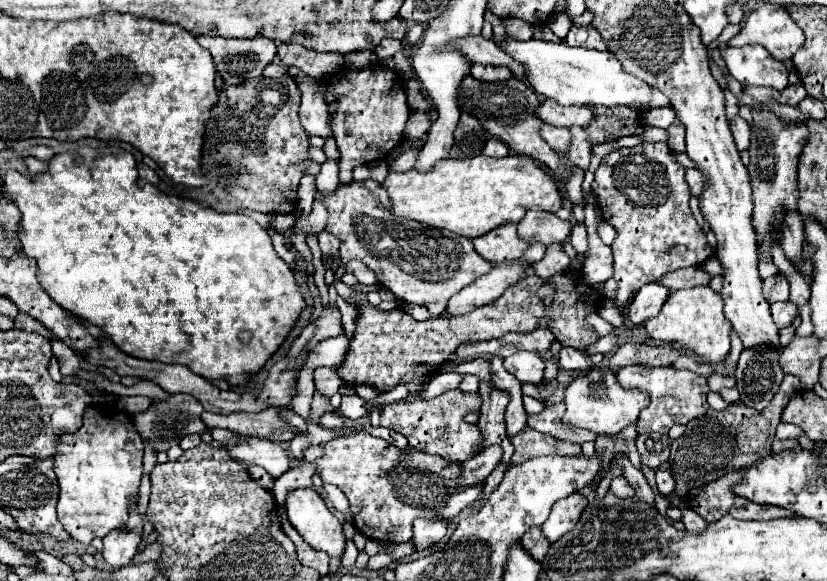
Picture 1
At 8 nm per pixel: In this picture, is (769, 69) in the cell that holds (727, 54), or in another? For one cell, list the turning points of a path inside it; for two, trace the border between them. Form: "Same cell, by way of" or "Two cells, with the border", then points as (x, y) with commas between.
Same cell, by way of (746, 70)

